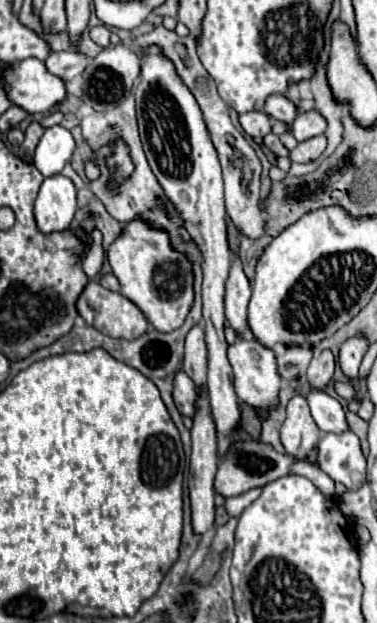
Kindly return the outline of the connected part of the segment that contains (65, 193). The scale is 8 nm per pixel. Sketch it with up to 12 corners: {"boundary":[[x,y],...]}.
{"boundary":[[64,175],[44,179],[34,205],[40,231],[70,227],[76,187]]}

